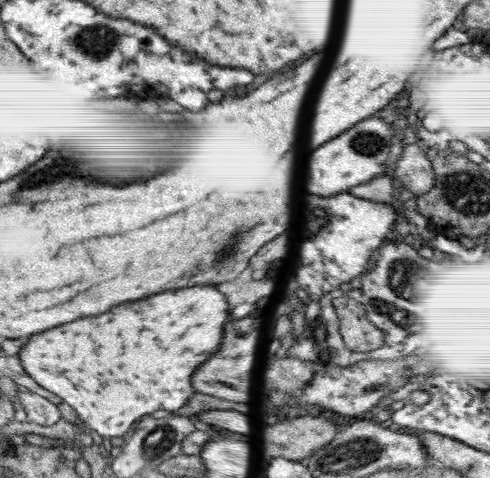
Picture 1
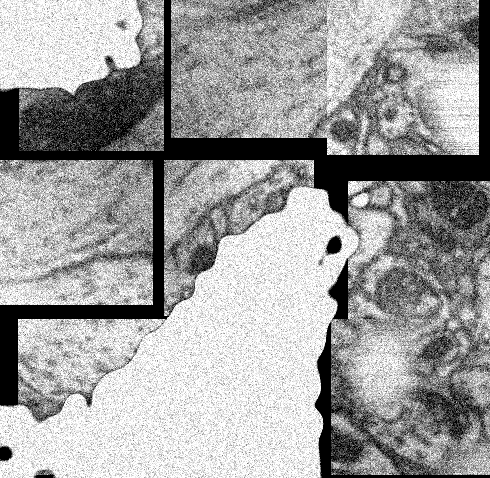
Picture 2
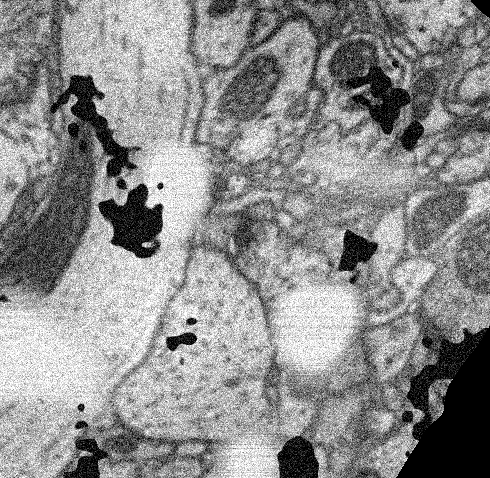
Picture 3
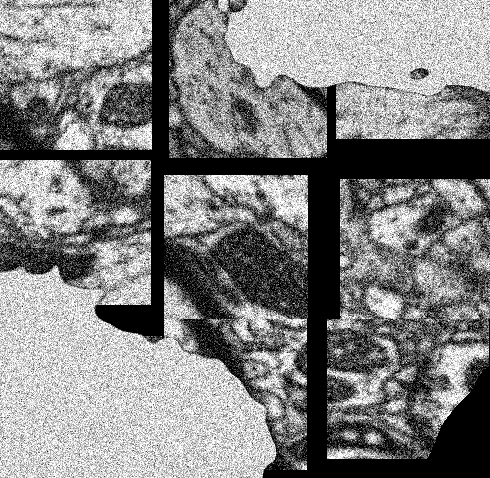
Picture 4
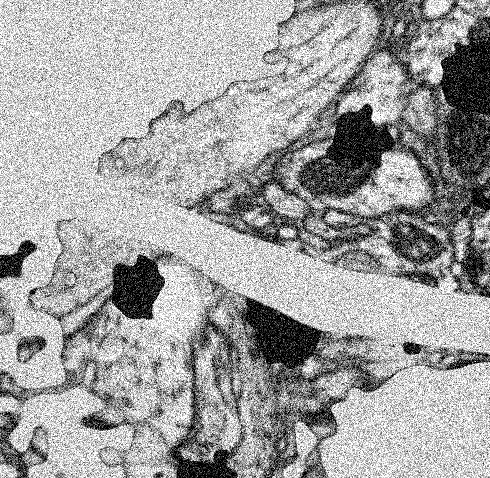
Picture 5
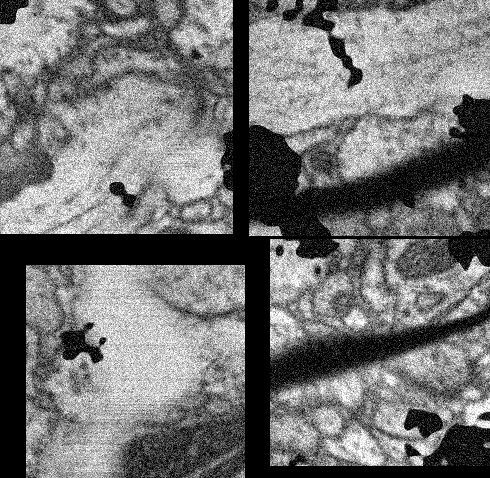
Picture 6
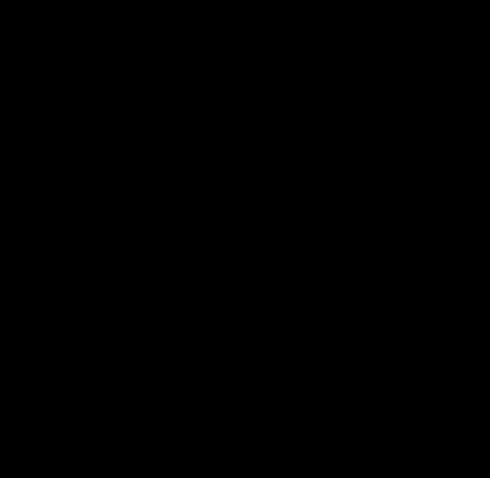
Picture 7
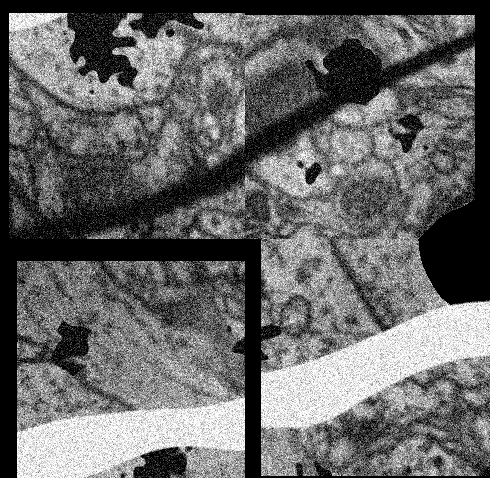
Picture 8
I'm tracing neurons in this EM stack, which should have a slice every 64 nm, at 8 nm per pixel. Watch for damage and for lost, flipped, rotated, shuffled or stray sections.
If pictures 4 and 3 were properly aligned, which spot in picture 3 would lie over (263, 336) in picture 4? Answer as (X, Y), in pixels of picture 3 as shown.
(308, 109)

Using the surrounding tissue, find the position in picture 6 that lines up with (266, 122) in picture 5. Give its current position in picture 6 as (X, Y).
(96, 214)

